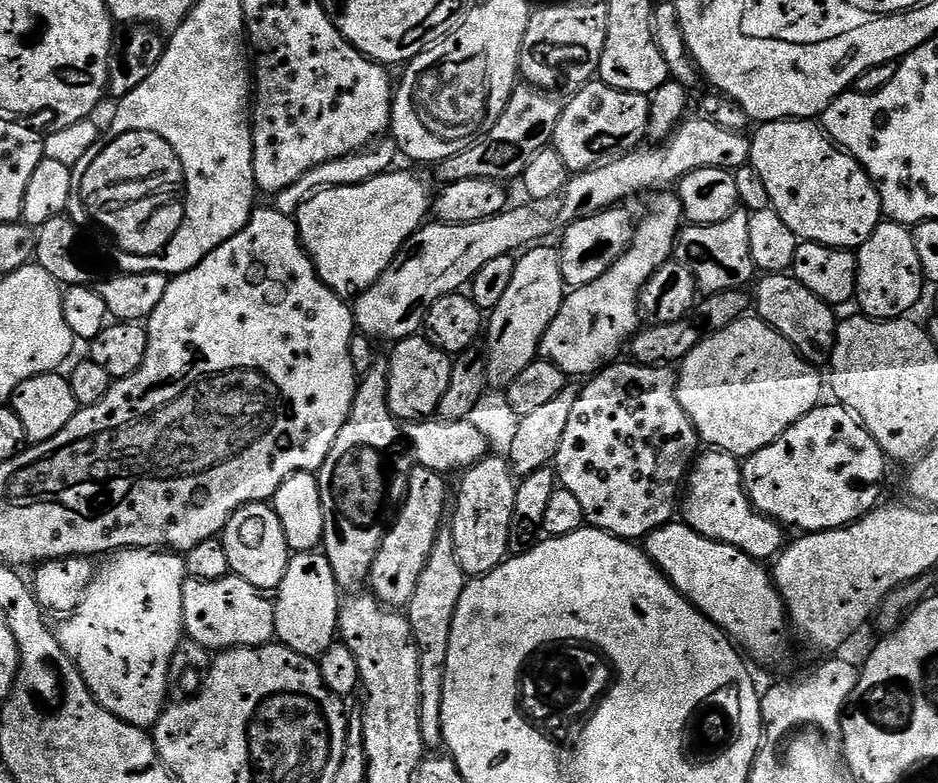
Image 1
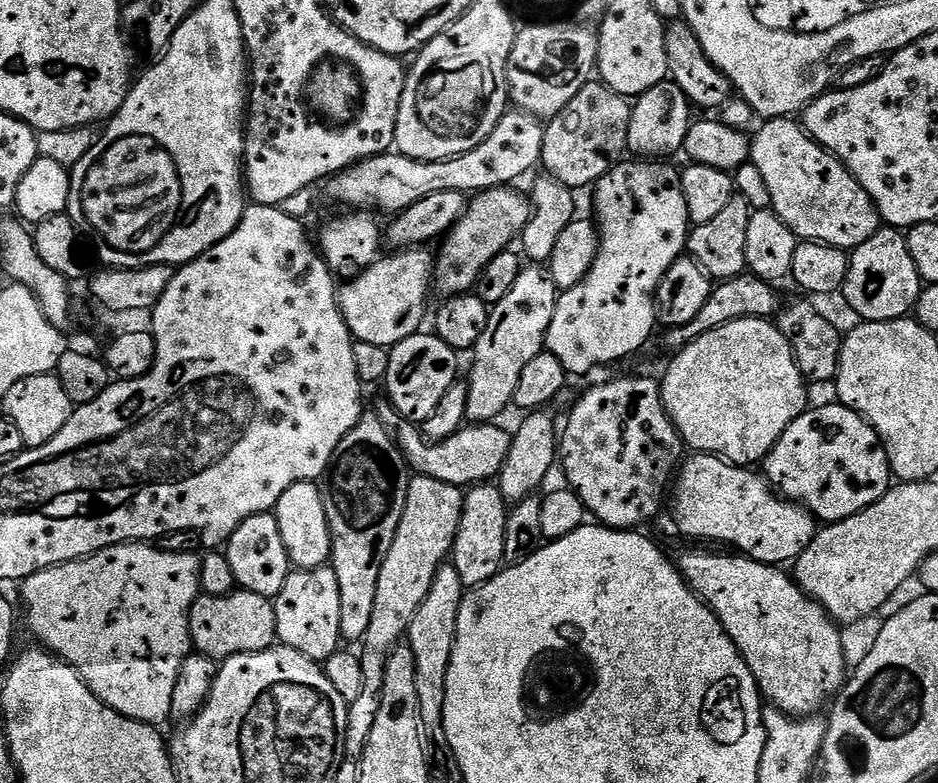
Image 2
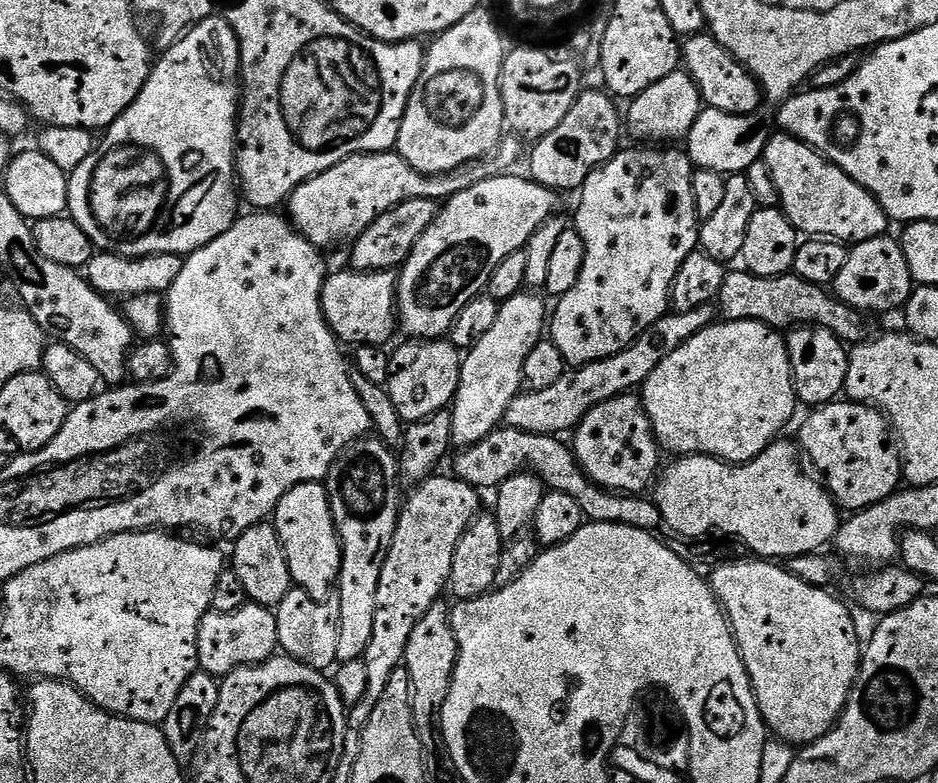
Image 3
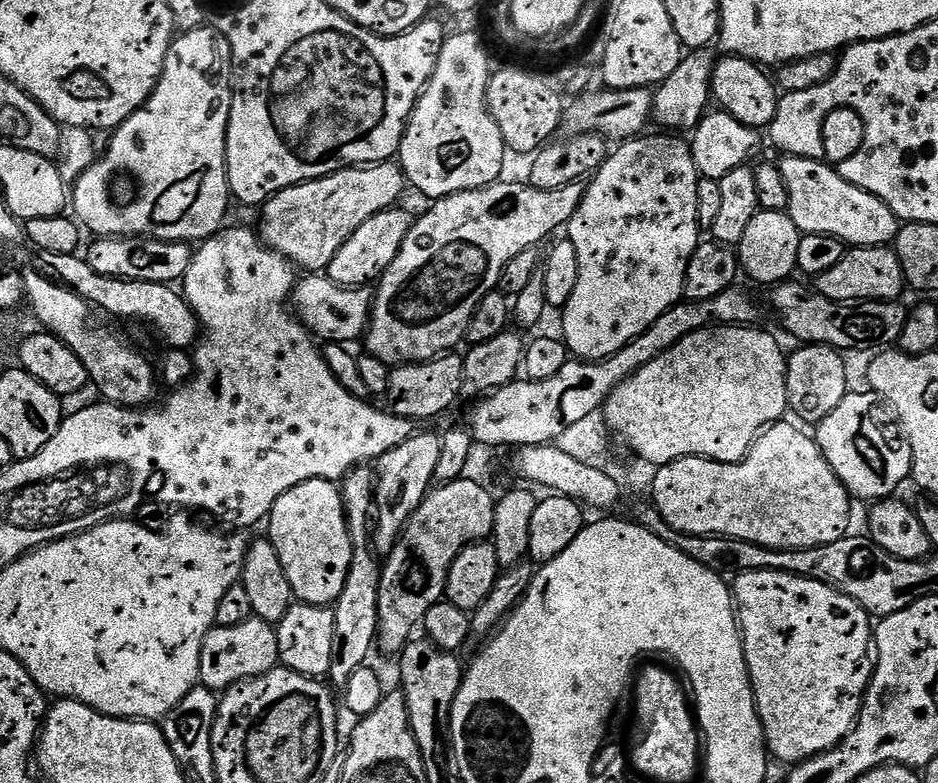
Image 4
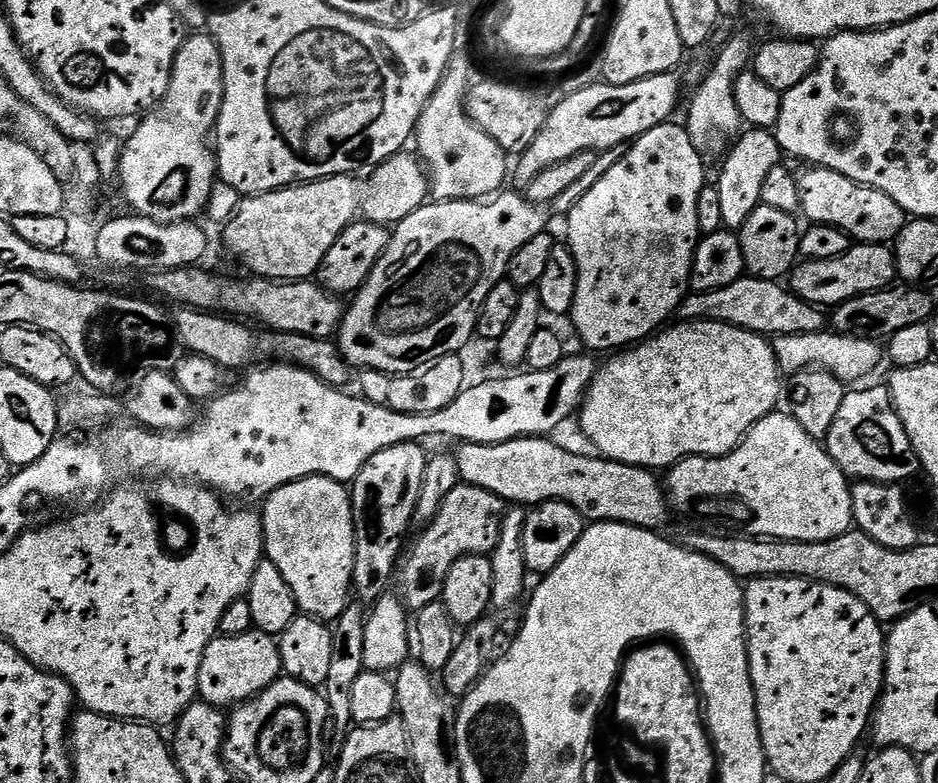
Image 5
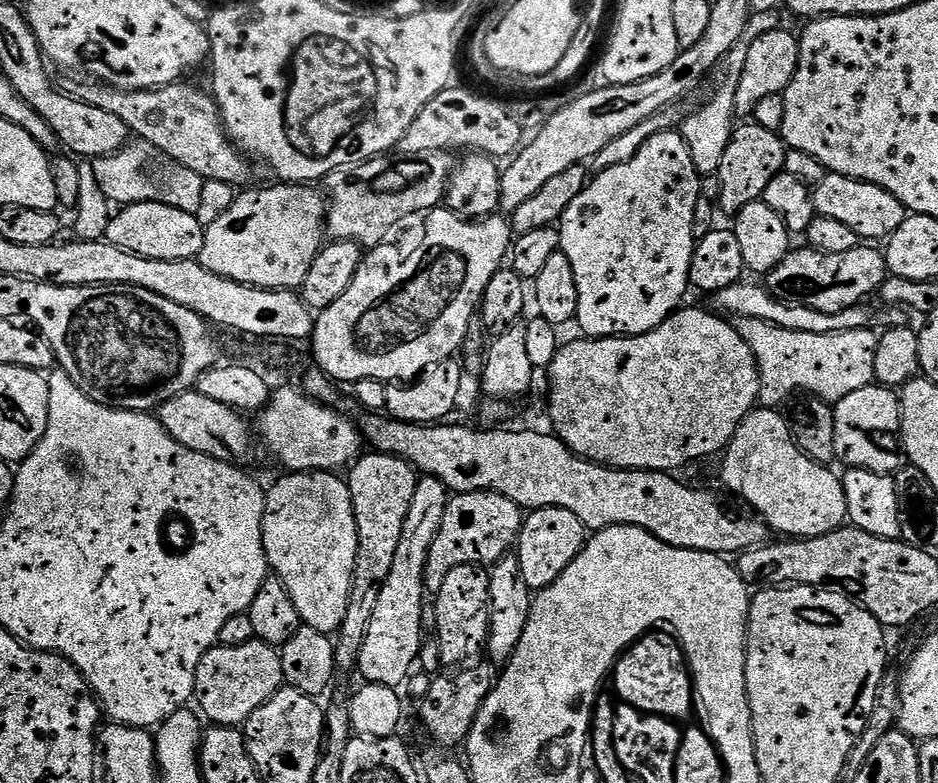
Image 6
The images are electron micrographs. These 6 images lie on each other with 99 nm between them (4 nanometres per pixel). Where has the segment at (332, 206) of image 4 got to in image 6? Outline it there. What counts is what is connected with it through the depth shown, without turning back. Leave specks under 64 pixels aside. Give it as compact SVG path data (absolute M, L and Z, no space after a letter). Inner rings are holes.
M287 182L273 183L273 188L256 188L253 192L244 192L216 221L210 223L204 229L204 241L198 257L202 266L222 278L230 278L239 284L253 284L255 288L270 288L273 290L299 290L302 282L306 282L306 274L310 274L310 266L314 266L314 258L320 253L322 241L326 236L326 200L323 195L315 192L315 187L301 186Z

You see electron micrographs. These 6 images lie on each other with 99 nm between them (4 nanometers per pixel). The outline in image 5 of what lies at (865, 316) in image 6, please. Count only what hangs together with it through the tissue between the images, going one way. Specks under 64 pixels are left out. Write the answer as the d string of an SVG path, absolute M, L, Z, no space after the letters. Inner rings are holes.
M746 274L738 282L730 282L730 286L722 286L722 290L709 292L689 291L680 303L678 316L681 321L717 320L747 332L756 332L765 338L777 336L801 336L811 332L822 332L826 328L826 316L814 304L808 304L802 297L783 283L774 280L763 280L757 276Z

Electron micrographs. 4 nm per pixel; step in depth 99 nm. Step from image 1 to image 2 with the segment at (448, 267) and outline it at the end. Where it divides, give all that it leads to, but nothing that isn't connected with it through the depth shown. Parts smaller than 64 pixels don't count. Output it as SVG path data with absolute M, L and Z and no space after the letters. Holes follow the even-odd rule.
M427 247L393 251L381 255L370 267L351 277L339 289L340 313L353 341L371 342L373 346L392 349L398 342L421 331L428 287L434 281L434 256Z

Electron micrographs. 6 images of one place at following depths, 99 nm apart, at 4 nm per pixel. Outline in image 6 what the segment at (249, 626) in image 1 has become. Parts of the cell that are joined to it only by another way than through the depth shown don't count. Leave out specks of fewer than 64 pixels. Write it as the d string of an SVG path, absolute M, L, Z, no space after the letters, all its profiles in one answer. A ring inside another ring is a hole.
M254 639L246 642L246 646L226 646L225 648L217 646L204 655L202 662L198 662L194 700L195 703L200 703L199 711L205 717L208 715L213 725L234 728L244 725L250 718L250 714L254 714L254 710L262 707L283 687L285 682L279 651L273 645L263 644L262 641Z

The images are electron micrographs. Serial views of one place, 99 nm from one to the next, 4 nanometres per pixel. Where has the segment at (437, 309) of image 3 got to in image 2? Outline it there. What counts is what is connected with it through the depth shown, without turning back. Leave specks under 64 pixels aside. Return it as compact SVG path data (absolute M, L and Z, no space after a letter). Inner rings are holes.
M511 187L491 188L475 193L468 201L468 209L439 245L440 256L435 257L434 272L444 276L444 288L449 297L468 294L475 289L478 278L497 254L505 251L512 239L519 237L532 217L527 195L519 196Z

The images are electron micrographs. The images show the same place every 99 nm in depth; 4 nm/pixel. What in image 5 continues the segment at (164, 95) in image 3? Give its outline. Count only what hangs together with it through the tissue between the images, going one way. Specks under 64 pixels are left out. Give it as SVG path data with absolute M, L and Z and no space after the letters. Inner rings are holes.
M200 34L189 35L180 45L172 67L168 93L155 110L139 121L141 124L133 130L132 137L123 141L123 152L120 153L118 183L120 182L120 192L124 195L125 202L132 207L129 209L135 215L163 224L200 218L212 200L212 187L218 184L216 153L210 137L213 135L224 97L222 54L211 36L196 35Z

